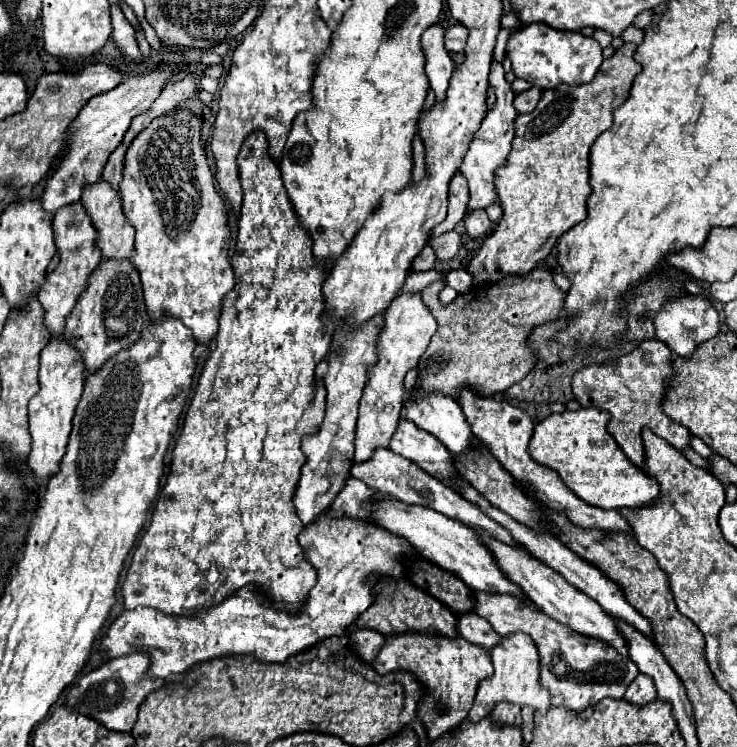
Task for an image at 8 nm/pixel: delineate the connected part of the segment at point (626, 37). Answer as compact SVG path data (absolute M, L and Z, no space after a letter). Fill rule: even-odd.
M631 25L623 31L621 38L624 42L632 42L639 45L643 41L644 31Z

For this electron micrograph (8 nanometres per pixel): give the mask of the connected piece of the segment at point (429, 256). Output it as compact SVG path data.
M427 244L427 246L423 248L423 252L415 258L415 262L413 262L413 270L415 270L415 272L423 272L423 270L429 270L429 268L435 268L435 262L437 262L435 250Z

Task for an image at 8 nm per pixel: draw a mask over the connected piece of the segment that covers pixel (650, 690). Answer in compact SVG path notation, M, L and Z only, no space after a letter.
M639 674L627 688L623 700L627 700L629 704L635 706L645 706L649 702L653 702L657 698L655 694L655 686L653 686L653 678L647 674Z

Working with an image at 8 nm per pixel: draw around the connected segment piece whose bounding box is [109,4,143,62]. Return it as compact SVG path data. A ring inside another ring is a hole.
M109 4L109 6L111 6L111 22L113 22L113 40L115 40L117 48L121 50L123 56L131 58L133 62L141 62L143 56L139 52L133 26L129 24L129 20L125 18L125 14L121 12L121 8L117 4Z

